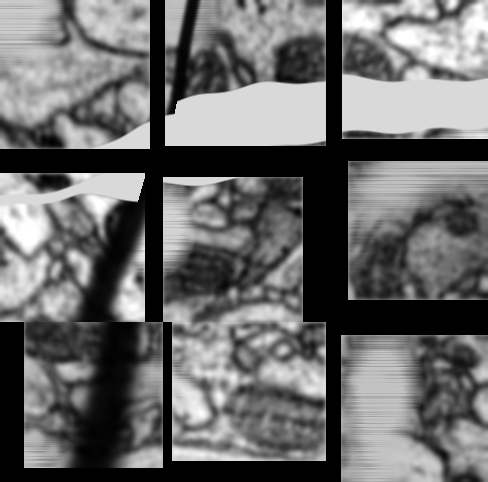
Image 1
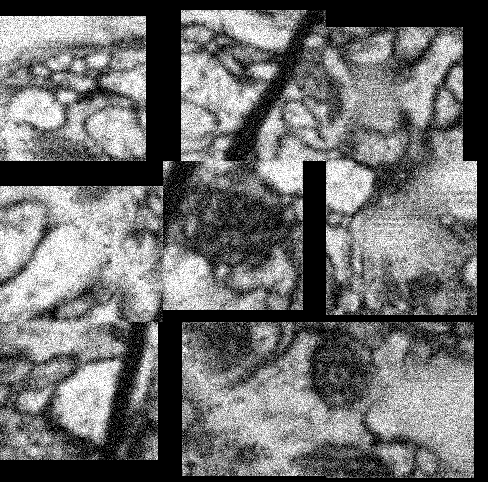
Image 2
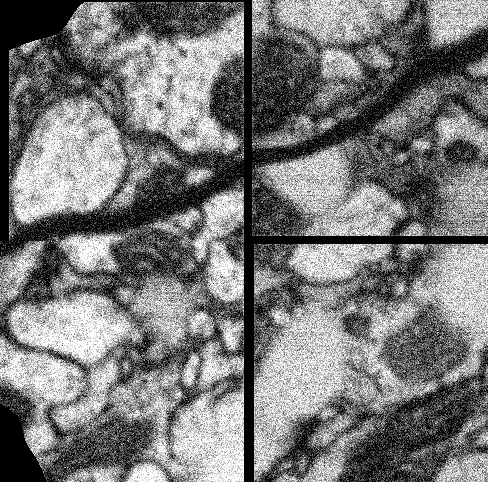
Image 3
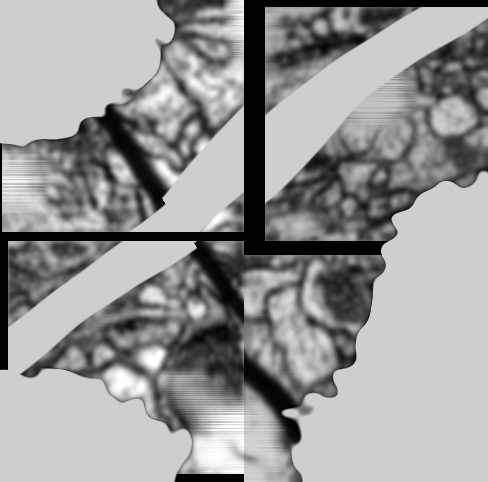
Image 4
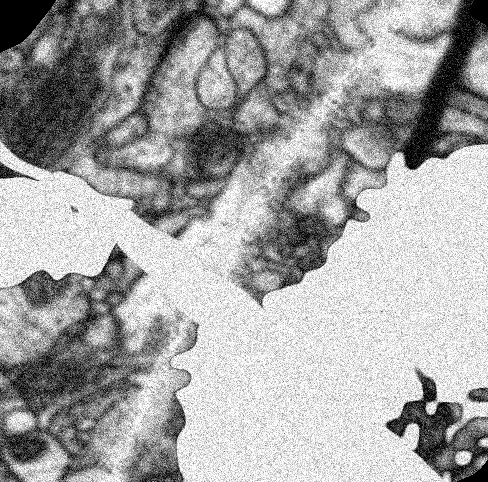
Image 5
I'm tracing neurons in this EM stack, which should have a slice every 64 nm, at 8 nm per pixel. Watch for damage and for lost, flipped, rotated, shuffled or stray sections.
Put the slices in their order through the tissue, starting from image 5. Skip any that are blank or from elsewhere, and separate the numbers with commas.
5, 4, 3, 2, 1

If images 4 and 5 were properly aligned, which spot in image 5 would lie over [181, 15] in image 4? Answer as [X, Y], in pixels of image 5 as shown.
[83, 123]

